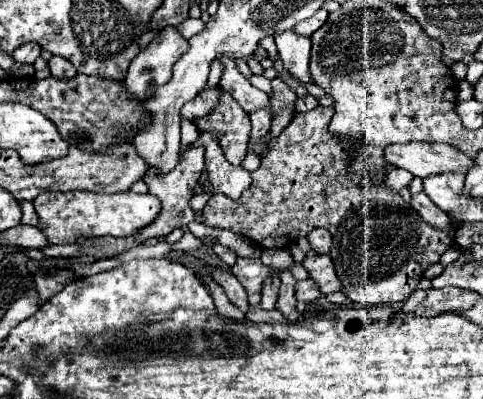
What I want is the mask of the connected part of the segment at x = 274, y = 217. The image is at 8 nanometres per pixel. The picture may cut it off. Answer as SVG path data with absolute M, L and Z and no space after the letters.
M317 106L303 114L297 112L291 124L277 138L271 138L271 150L261 158L261 166L253 172L253 184L237 202L223 194L213 196L203 208L203 224L243 234L261 248L287 248L289 242L306 237L314 228L327 228L333 236L331 260L337 276L341 278L339 290L349 300L363 306L405 302L417 288L423 272L431 264L437 264L439 256L451 248L451 238L455 238L455 234L427 226L409 202L387 188L385 176L379 178L379 182L371 182L371 178L351 174L347 170L347 162L351 162L351 146L347 146L347 142L339 142L339 138L331 138L329 120L331 108Z

